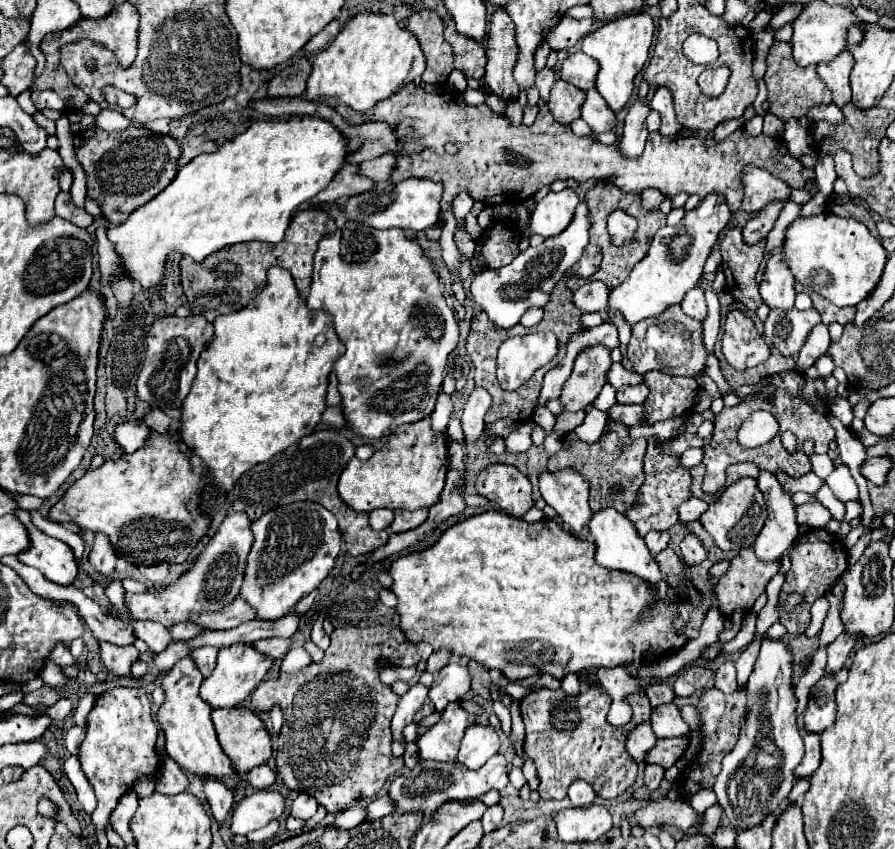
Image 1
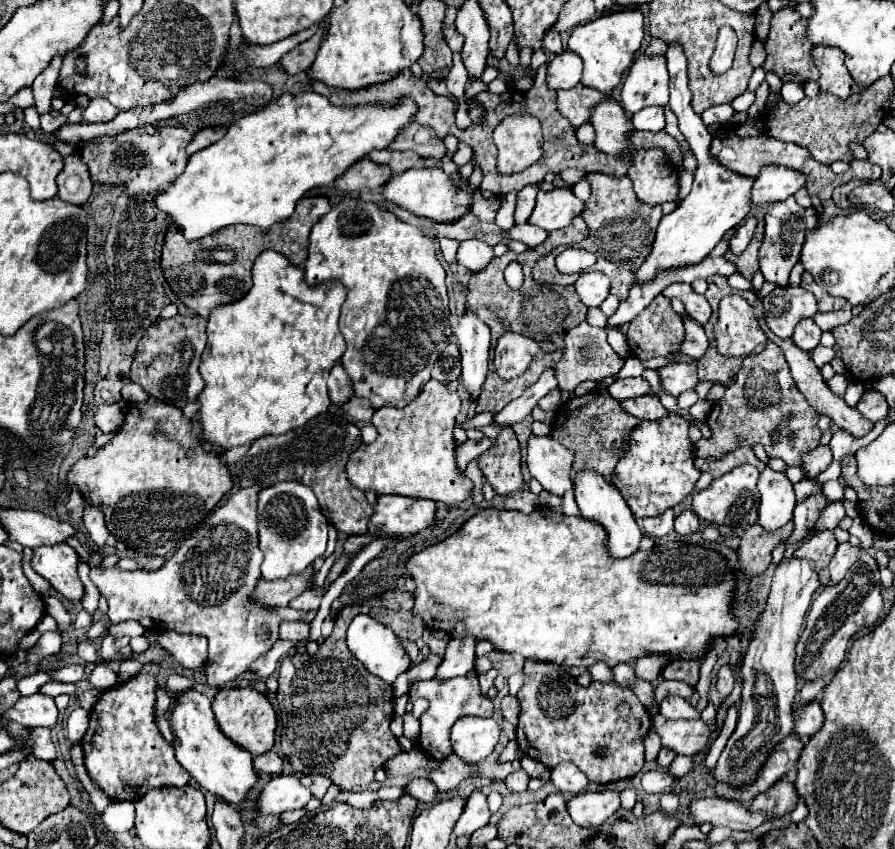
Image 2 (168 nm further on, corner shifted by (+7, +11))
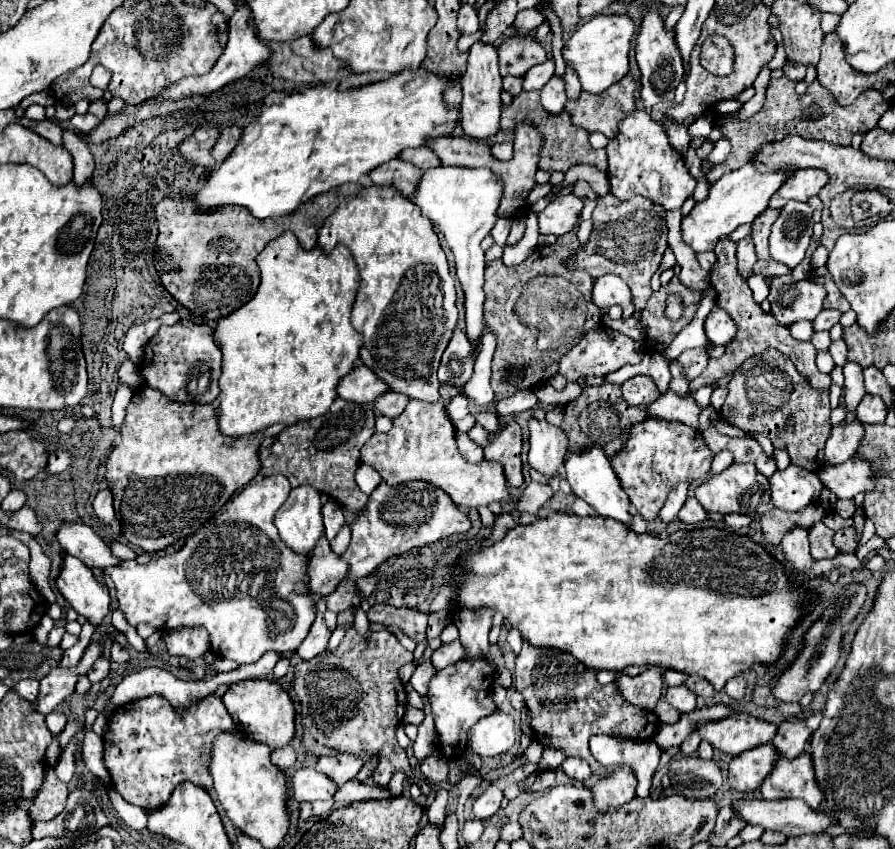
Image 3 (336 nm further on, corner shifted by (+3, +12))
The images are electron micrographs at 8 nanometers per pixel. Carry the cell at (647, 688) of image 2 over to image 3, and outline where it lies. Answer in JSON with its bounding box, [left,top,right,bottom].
[654,700,680,724]

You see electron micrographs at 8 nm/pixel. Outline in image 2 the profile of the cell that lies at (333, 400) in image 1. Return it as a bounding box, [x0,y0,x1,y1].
[328,365,354,405]

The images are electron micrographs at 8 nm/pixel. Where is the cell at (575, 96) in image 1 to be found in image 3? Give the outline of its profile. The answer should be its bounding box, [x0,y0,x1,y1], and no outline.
[566,76,636,138]

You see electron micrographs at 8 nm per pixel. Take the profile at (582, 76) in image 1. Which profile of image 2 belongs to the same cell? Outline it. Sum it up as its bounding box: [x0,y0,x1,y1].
[546,51,582,91]

